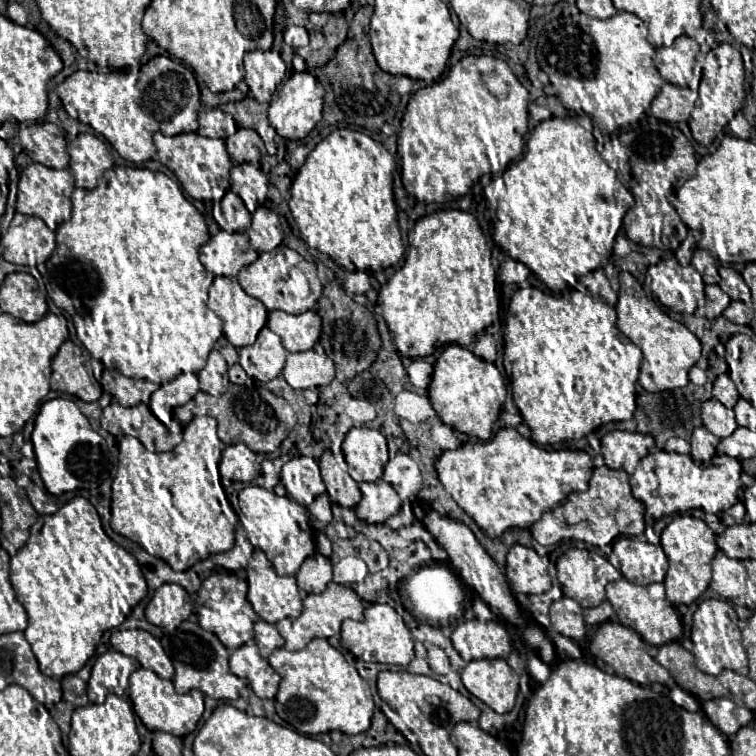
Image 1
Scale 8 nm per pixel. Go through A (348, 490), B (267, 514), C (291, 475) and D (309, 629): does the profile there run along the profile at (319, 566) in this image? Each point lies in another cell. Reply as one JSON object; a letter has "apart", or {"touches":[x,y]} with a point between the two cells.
{"A":"apart","B":{"touches":[303,561]},"C":"apart","D":{"touches":[321,591]}}

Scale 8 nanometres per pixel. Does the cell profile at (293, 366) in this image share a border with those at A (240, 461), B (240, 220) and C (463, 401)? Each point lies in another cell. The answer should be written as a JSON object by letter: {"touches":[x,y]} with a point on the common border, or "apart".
{"A":"apart","B":"apart","C":"apart"}

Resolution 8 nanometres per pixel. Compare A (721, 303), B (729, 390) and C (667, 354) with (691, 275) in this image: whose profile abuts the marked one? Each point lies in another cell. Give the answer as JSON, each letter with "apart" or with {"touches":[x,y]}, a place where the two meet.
{"A":{"touches":[706,300]},"B":"apart","C":{"touches":[659,303]}}

